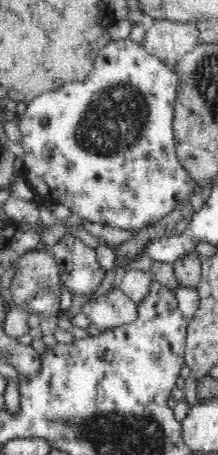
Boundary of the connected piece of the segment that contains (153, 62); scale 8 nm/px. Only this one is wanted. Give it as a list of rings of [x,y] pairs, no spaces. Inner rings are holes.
[[[127,39],[111,40],[106,43],[92,62],[92,69],[88,75],[77,83],[57,87],[56,90],[43,92],[33,101],[30,101],[24,114],[19,115],[18,127],[20,128],[20,144],[25,152],[24,171],[27,180],[36,190],[37,197],[51,198],[63,206],[67,206],[72,215],[79,216],[91,222],[115,226],[125,231],[135,232],[139,229],[149,228],[157,221],[165,218],[173,209],[183,205],[187,198],[195,192],[199,184],[183,167],[175,150],[175,139],[173,132],[174,105],[178,94],[179,79],[172,66],[164,63],[160,58],[149,54],[141,44]],[[43,118],[47,118],[48,124],[43,125]]]

